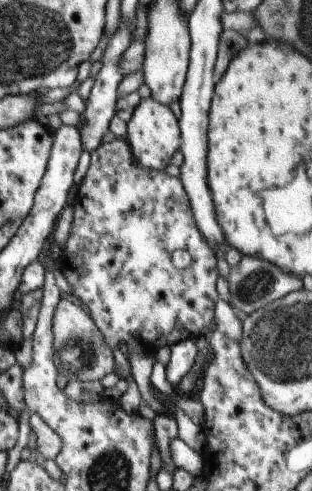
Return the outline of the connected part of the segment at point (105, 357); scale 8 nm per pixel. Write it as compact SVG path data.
M59 299L52 319L52 335L54 338L54 365L62 371L65 364L72 371L70 377L77 377L81 382L100 381L106 375L116 371L113 351L106 345L98 326L88 317L78 304L70 299Z

